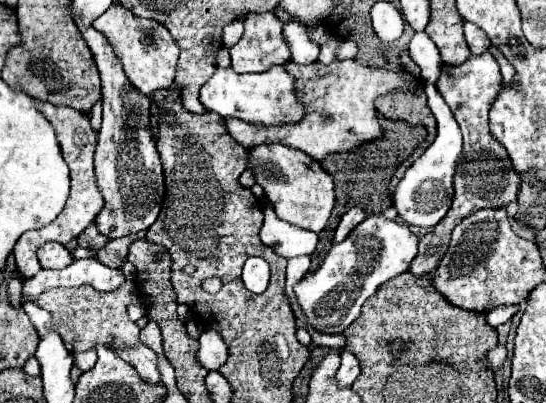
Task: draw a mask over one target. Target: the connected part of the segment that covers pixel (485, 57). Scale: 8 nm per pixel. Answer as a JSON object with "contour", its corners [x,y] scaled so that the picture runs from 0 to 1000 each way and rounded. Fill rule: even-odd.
{"contour":[[[885,129],[877,139],[863,139],[855,154],[841,159],[841,164],[811,159],[808,189],[797,213],[808,228],[808,238],[815,243],[815,253],[822,258],[822,268],[830,273],[833,298],[848,328],[848,382],[844,382],[844,407],[837,412],[833,447],[830,447],[833,491],[830,491],[822,536],[815,536],[815,546],[808,546],[808,556],[800,556],[789,576],[782,576],[767,596],[767,630],[760,635],[760,645],[749,660],[749,680],[764,685],[764,690],[793,675],[793,665],[804,655],[808,635],[819,625],[822,586],[826,586],[830,566],[852,536],[859,536],[859,526],[877,521],[877,516],[921,516],[921,511],[936,506],[947,491],[951,452],[954,452],[954,447],[947,447],[947,427],[940,427],[940,417],[932,417],[932,392],[925,387],[925,367],[918,367],[910,357],[910,347],[903,347],[903,337],[896,328],[896,303],[892,303],[896,268],[918,218],[918,179],[914,179],[910,149],[896,129]]]}

